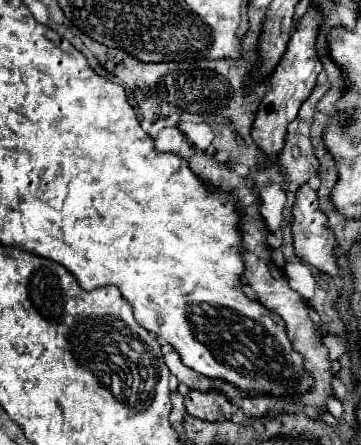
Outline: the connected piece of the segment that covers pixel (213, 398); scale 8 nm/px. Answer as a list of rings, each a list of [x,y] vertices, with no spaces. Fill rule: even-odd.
[[[190,390],[186,394],[186,410],[188,414],[206,422],[226,422],[232,420],[236,406],[230,404],[222,394]]]

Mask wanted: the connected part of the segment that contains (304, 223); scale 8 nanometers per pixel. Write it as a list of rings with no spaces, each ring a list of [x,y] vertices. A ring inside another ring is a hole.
[[[302,186],[298,196],[296,196],[296,204],[294,204],[294,222],[292,222],[292,232],[294,232],[294,248],[296,248],[296,254],[306,260],[308,264],[312,264],[314,268],[318,268],[320,272],[332,276],[332,278],[340,278],[342,272],[338,268],[338,262],[336,262],[336,238],[334,238],[334,232],[328,224],[328,218],[324,216],[324,212],[318,208],[318,196],[316,192],[310,188],[310,186]]]

